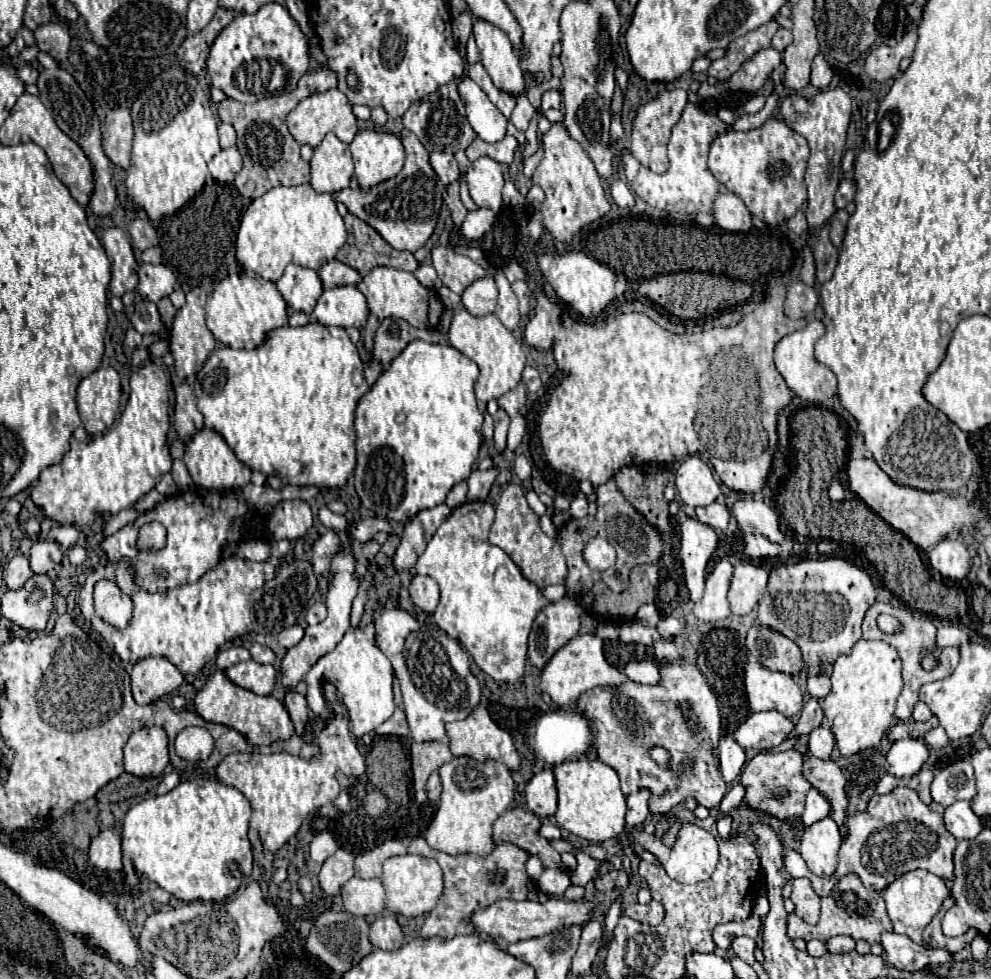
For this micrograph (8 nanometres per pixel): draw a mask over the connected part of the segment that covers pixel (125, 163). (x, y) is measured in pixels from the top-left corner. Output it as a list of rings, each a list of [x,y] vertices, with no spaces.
[[[118,107],[118,109],[108,111],[104,125],[106,125],[106,131],[104,131],[102,145],[104,145],[108,159],[118,167],[128,169],[134,136],[130,111],[126,107]]]

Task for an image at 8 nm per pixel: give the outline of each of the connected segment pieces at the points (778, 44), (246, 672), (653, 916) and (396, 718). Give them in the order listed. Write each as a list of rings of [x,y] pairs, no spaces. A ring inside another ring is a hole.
[[[780,29],[774,37],[772,37],[772,47],[780,53],[784,53],[784,49],[792,43],[792,33],[788,29]]]
[[[254,659],[232,665],[224,673],[232,683],[256,695],[270,695],[276,683],[276,669],[272,665],[260,665]]]
[[[652,901],[652,903],[648,903],[648,905],[640,905],[640,903],[628,905],[624,913],[626,913],[628,917],[640,921],[642,925],[658,925],[658,923],[664,919],[664,907],[662,907],[662,903],[658,903],[658,901]]]
[[[398,705],[394,715],[384,721],[378,729],[376,729],[378,735],[398,735],[398,737],[406,737],[408,735],[408,723],[406,723],[406,715],[404,715],[404,709]]]

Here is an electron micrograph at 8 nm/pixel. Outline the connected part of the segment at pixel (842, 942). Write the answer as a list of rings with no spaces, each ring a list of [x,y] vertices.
[[[836,935],[836,937],[826,941],[826,947],[830,953],[842,953],[846,949],[854,949],[856,941],[850,935]]]

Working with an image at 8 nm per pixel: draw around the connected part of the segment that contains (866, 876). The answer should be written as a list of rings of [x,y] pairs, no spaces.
[[[898,785],[888,795],[874,795],[868,801],[866,811],[848,813],[846,827],[848,831],[840,847],[838,865],[830,877],[818,877],[810,873],[796,849],[784,851],[786,873],[792,877],[808,877],[820,897],[828,897],[830,889],[848,873],[858,873],[862,883],[876,893],[884,891],[894,879],[914,869],[932,871],[946,881],[954,879],[952,853],[956,849],[956,839],[944,827],[942,815],[930,811],[928,805],[924,805],[918,795],[906,785]]]

